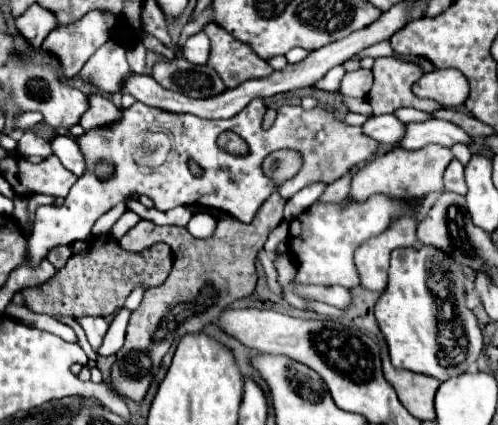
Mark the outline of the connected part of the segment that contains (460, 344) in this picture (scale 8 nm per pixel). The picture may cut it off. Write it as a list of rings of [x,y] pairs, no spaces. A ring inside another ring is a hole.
[[[422,244],[420,248],[396,248],[392,252],[388,286],[376,302],[374,316],[386,340],[394,368],[422,372],[436,380],[448,380],[450,376],[466,372],[476,362],[478,354],[482,352],[482,332],[474,312],[466,306],[466,282],[468,278],[462,264],[440,248]]]

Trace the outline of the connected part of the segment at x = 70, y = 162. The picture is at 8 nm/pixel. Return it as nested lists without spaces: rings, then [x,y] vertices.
[[[52,134],[50,146],[52,146],[54,154],[60,158],[60,162],[62,162],[70,172],[74,172],[76,176],[80,176],[80,174],[84,172],[82,154],[78,152],[78,146],[76,146],[76,142],[74,142],[70,136],[66,136],[66,134]]]

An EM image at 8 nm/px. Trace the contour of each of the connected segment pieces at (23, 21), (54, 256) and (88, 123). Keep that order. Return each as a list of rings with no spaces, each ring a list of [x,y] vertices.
[[[34,2],[24,14],[16,18],[16,28],[34,46],[40,46],[56,24],[58,24],[58,18],[54,16],[54,12],[40,6],[38,2]]]
[[[56,246],[48,252],[48,260],[56,266],[62,268],[62,264],[66,264],[66,260],[72,256],[72,248],[70,246]]]
[[[92,92],[88,94],[88,110],[80,118],[80,126],[84,130],[90,130],[102,124],[112,124],[114,118],[118,116],[120,116],[120,110],[110,102],[110,98],[106,98],[100,92]]]

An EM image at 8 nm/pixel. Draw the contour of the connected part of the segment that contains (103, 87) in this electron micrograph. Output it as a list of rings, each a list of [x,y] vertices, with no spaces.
[[[110,38],[80,70],[82,80],[96,86],[100,92],[118,92],[122,88],[122,76],[130,72],[126,62],[126,48]]]

